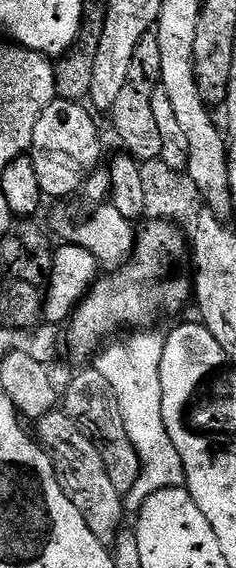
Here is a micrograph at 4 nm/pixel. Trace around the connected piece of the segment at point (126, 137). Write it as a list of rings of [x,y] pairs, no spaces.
[[[150,31],[135,47],[135,59],[131,59],[131,71],[127,75],[127,84],[119,99],[115,99],[115,107],[111,111],[113,117],[113,129],[117,132],[119,140],[125,144],[124,152],[142,163],[147,160],[160,158],[162,138],[155,124],[154,112],[151,111],[152,95],[161,83],[161,72],[159,71],[159,43],[156,32]]]

